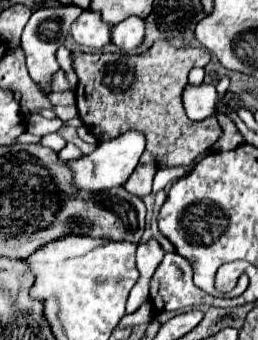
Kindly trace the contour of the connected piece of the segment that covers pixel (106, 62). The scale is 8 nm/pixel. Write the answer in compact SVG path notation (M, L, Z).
M166 40L154 44L144 54L126 56L114 54L86 54L72 50L72 66L78 76L76 106L78 114L98 142L116 138L126 130L138 130L146 136L146 150L154 152L164 166L186 166L200 152L210 150L218 140L221 128L214 115L200 122L192 122L182 108L184 82L195 66L210 61L209 52L202 48L174 48Z

